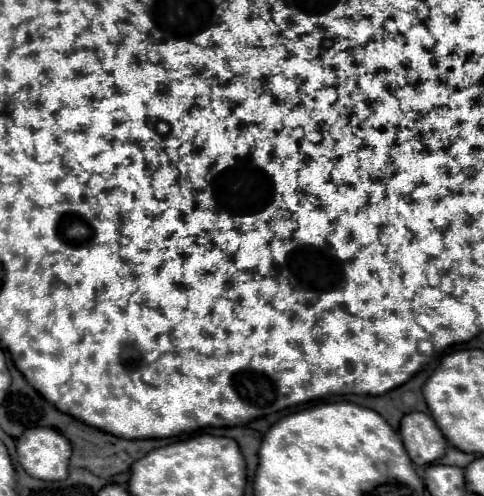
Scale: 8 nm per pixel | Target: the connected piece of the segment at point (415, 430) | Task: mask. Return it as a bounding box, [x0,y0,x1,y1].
[398,411,448,465]

